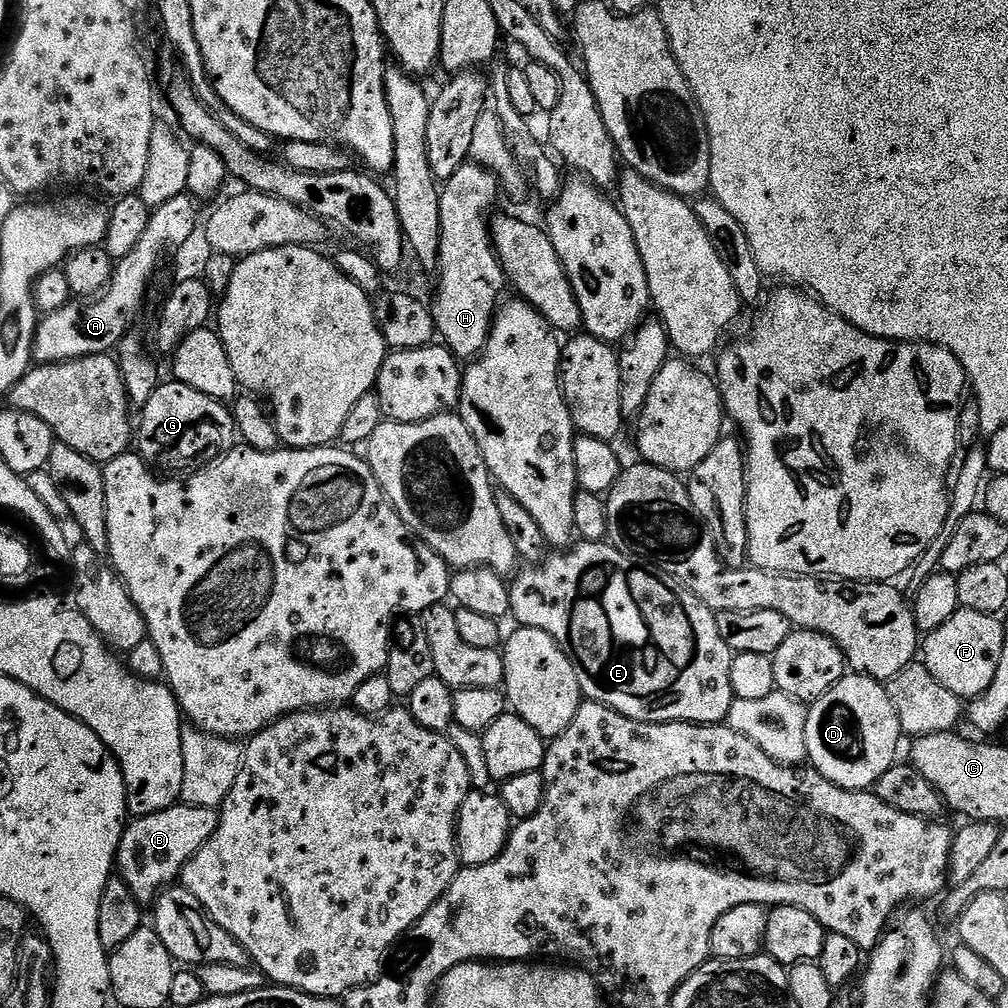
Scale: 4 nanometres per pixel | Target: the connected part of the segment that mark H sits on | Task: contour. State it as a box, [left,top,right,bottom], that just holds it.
[434,162,506,362]

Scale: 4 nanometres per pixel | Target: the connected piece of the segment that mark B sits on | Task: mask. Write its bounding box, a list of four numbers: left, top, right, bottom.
[118,802,220,906]

